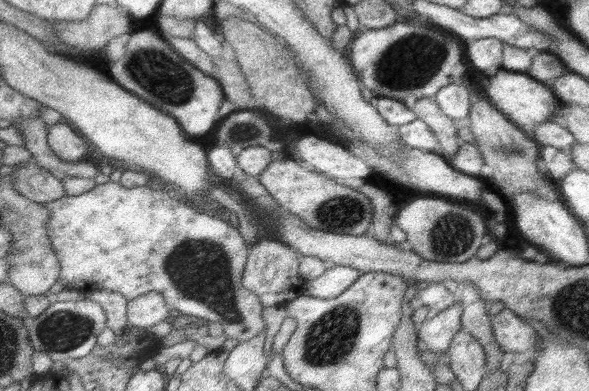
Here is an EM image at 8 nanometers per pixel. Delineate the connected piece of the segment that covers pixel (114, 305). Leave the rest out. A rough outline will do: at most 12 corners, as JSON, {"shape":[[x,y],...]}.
{"shape":[[85,291],[85,299],[97,301],[107,327],[117,335],[129,329],[127,299],[119,293]]}

